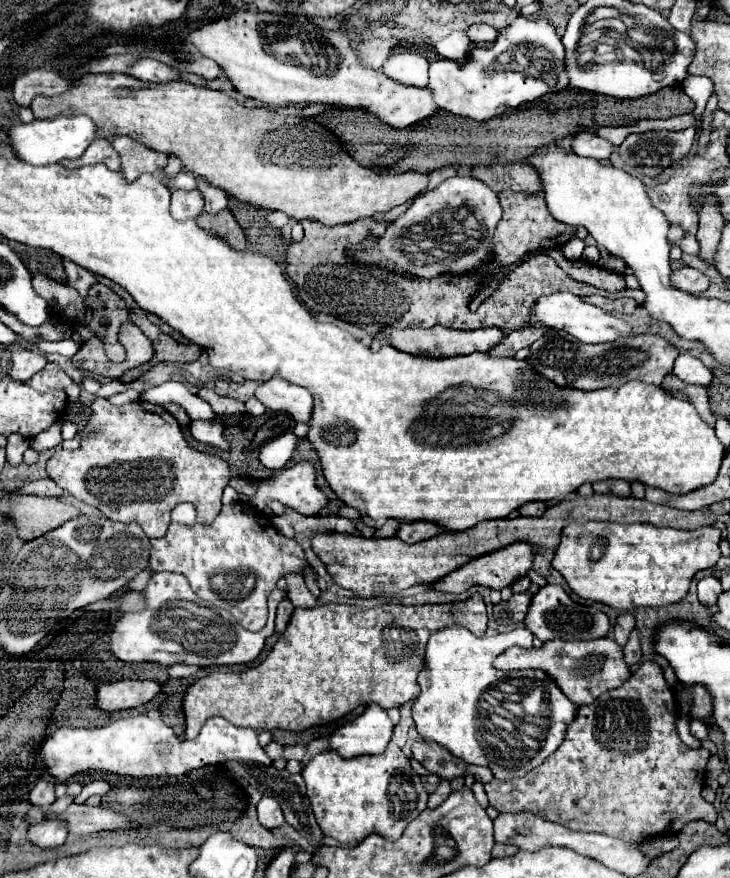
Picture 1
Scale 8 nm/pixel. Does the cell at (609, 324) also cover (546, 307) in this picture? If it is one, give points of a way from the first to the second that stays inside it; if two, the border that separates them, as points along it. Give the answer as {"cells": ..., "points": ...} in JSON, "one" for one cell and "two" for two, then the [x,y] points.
{"cells":"one","points":[[578,318]]}

